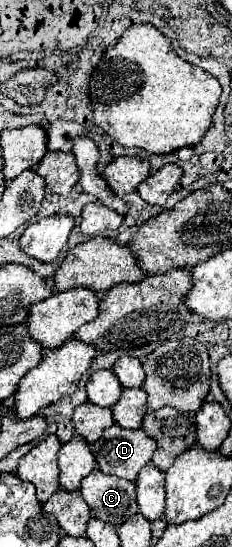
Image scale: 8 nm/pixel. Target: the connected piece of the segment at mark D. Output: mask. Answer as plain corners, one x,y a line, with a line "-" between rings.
112,424
104,430
102,438
92,444
98,468
104,474
116,474
118,478
136,480
140,470
152,460
156,440
150,438
142,428
130,430

